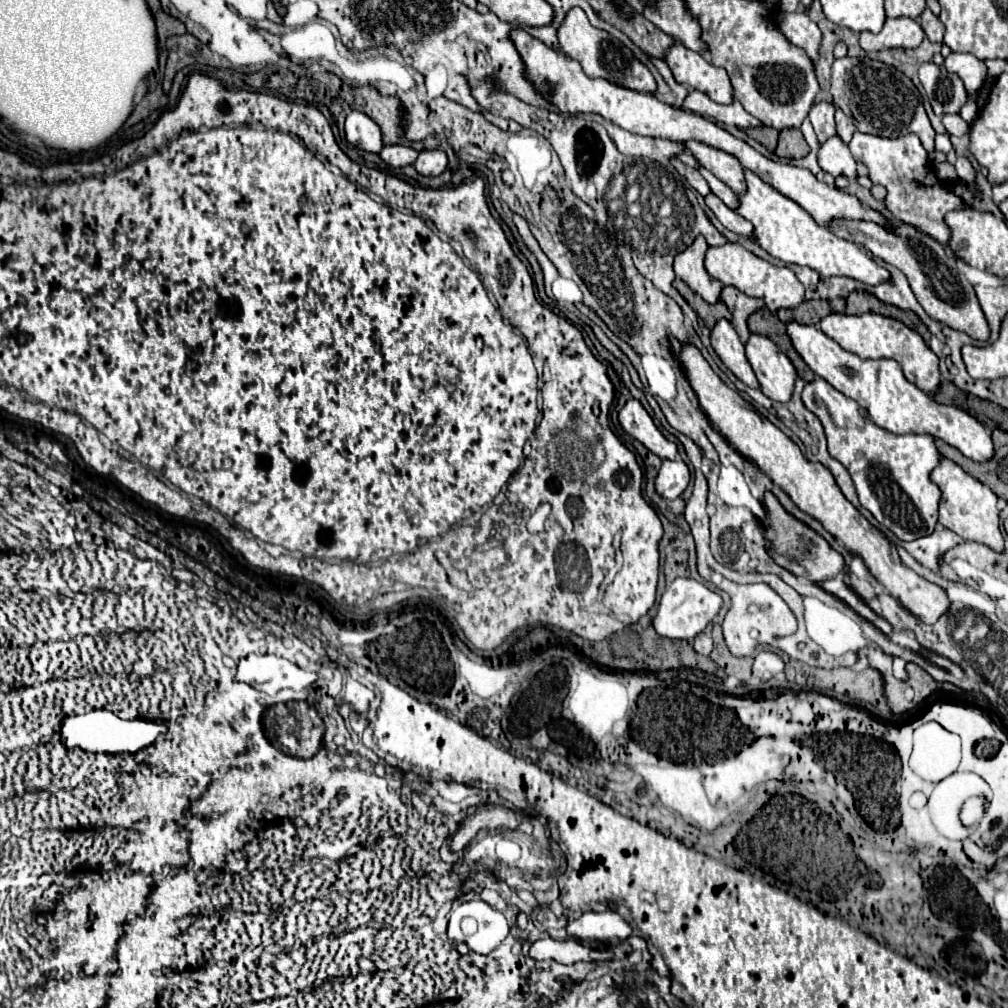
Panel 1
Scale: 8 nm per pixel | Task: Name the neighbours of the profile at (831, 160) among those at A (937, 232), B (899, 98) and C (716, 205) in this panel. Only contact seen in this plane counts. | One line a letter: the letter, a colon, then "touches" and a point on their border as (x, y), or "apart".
A: touches (851, 153)
B: apart
C: apart

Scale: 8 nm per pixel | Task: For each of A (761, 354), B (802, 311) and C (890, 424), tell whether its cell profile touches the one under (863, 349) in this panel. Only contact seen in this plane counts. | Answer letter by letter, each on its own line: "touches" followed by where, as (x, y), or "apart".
A: apart
B: touches (823, 317)
C: touches (875, 359)

